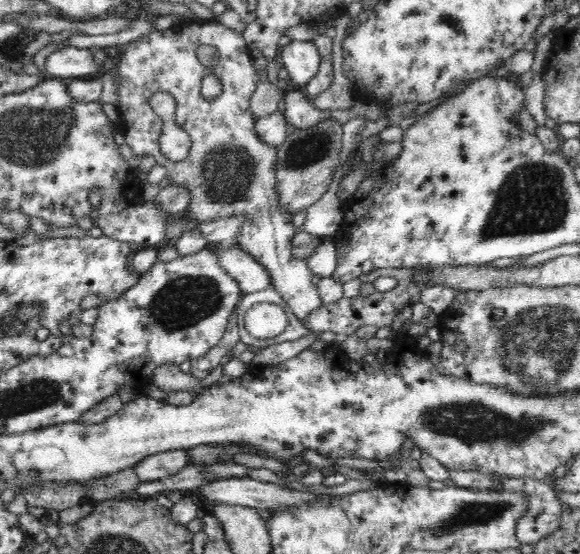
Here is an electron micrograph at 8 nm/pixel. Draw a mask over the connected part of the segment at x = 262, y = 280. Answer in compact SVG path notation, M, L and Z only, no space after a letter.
M208 244L206 248L217 256L217 264L229 278L237 282L241 292L247 295L271 287L271 280L263 266L237 245L225 249L221 245Z

